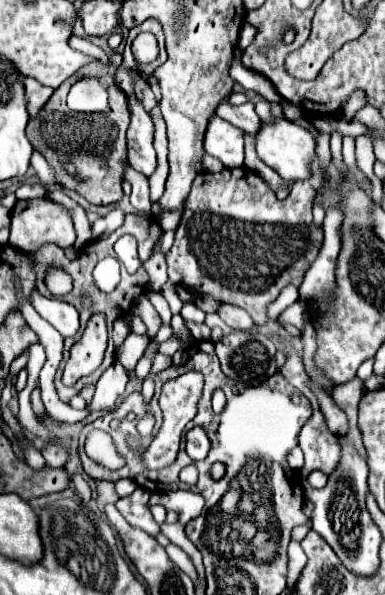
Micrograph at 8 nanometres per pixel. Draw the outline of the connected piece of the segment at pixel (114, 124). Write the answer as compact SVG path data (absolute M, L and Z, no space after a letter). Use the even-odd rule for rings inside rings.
M80 75L70 77L54 91L54 95L38 113L38 117L28 123L26 135L32 147L38 149L46 157L48 165L56 171L56 183L60 187L74 189L94 205L110 205L116 201L116 197L124 195L122 181L124 181L124 163L126 163L126 129L130 125L128 97L122 89L118 89L116 85L110 85L108 111L102 111L102 113L70 111L66 105L66 95L72 83L76 83L76 79L80 79ZM64 161L74 163L80 175L80 181L62 169Z

